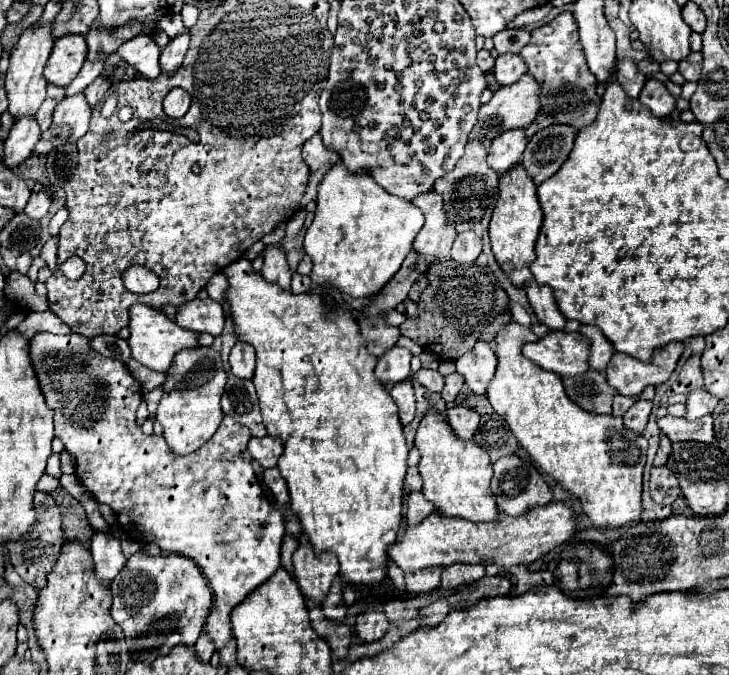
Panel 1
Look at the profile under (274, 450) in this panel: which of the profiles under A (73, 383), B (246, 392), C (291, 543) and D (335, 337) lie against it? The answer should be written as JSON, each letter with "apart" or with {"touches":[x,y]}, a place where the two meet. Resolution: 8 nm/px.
{"A":{"touches":[247,448]},"B":{"touches":[258,436]},"C":"apart","D":{"touches":[283,445]}}

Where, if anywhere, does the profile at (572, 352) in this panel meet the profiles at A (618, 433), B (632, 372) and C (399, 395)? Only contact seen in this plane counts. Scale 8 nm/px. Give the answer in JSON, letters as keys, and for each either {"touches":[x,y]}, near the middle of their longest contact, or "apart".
{"A":{"touches":[534,362]},"B":"apart","C":"apart"}

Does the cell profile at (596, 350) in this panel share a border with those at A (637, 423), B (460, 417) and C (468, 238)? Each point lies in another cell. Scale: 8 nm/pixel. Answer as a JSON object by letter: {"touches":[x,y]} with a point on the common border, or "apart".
{"A":"apart","B":"apart","C":"apart"}

